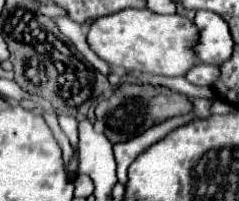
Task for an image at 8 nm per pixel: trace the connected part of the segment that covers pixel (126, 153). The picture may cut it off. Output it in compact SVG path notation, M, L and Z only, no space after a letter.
M187 115L187 117L173 117L167 119L151 129L147 129L143 135L137 135L137 139L129 139L125 143L117 143L113 145L115 151L115 161L117 161L117 177L119 183L125 185L127 183L127 167L137 159L137 155L141 155L147 147L151 147L153 143L157 143L159 139L163 139L169 131L173 131L175 127L185 125L187 121L191 121L195 115Z

